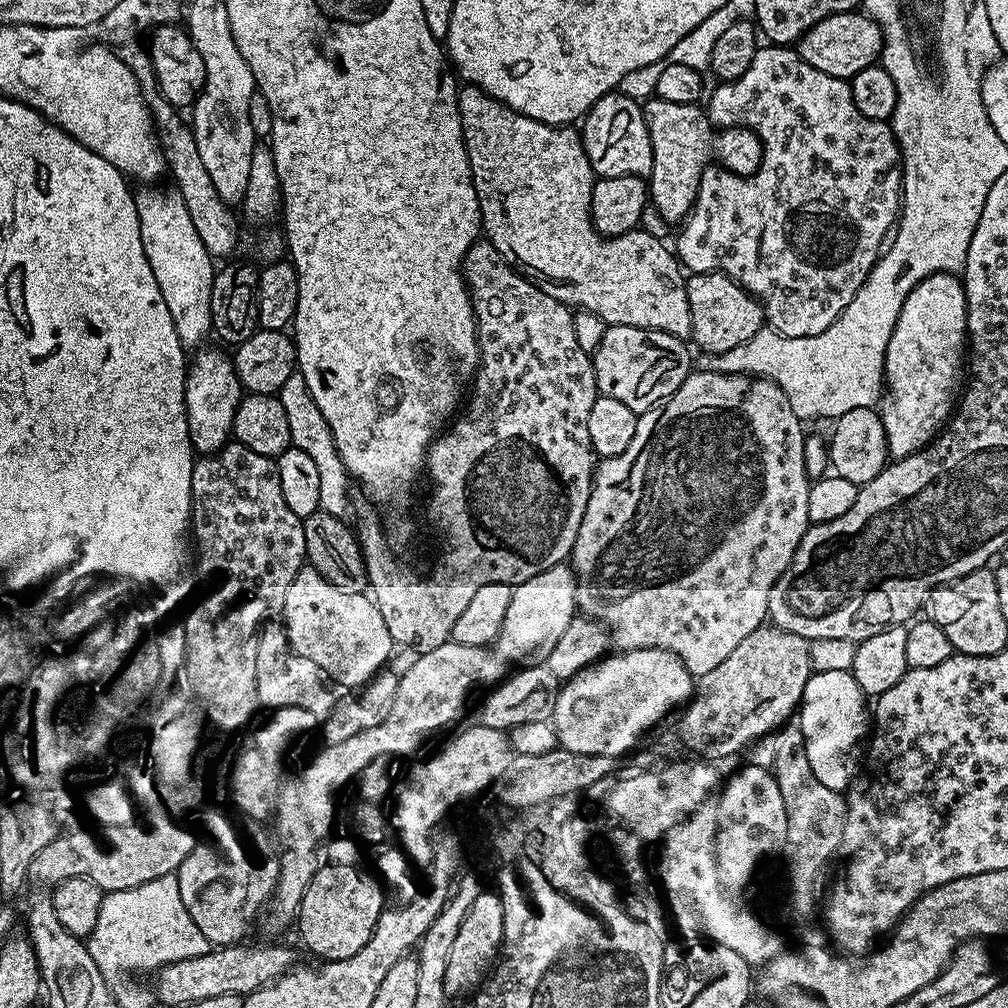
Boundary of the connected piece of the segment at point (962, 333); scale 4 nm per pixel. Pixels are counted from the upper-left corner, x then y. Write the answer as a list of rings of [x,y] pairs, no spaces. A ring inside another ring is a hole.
[[[939,272],[914,286],[902,302],[898,322],[890,334],[884,359],[884,382],[880,421],[888,439],[889,457],[908,456],[911,452],[925,448],[936,439],[947,425],[962,388],[962,377],[966,372],[966,345],[968,342],[968,307],[964,285],[959,275]]]

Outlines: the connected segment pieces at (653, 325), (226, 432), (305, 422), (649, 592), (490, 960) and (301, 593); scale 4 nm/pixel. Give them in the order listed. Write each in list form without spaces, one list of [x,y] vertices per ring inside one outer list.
[[[471,86],[461,87],[457,91],[456,109],[462,122],[464,145],[466,146],[466,154],[468,155],[470,170],[472,171],[472,185],[480,203],[482,232],[486,239],[498,250],[498,254],[502,254],[505,262],[512,265],[521,276],[543,286],[544,292],[550,294],[550,298],[568,305],[573,310],[583,310],[590,314],[598,314],[598,318],[602,318],[605,325],[621,324],[622,326],[634,326],[635,328],[649,328],[650,330],[665,332],[682,341],[687,341],[691,337],[692,327],[690,326],[690,306],[686,298],[686,276],[682,271],[682,265],[675,251],[669,245],[667,248],[652,232],[633,230],[617,236],[603,236],[592,225],[590,198],[592,197],[594,173],[590,162],[586,158],[584,142],[580,139],[580,133],[575,127],[553,126],[538,122],[534,118],[526,118],[522,114],[518,114],[513,108],[507,108],[505,104],[498,102],[494,97],[487,96],[481,88],[473,88]]]
[[[205,347],[205,352],[197,351],[196,357],[191,357],[190,363],[186,368],[186,379],[184,381],[184,405],[188,415],[188,433],[192,439],[192,447],[197,453],[211,454],[219,452],[225,444],[229,443],[232,436],[232,423],[234,414],[238,410],[242,399],[242,389],[240,380],[236,376],[236,366],[231,359],[228,360],[216,348]]]
[[[299,370],[292,372],[290,378],[286,378],[286,383],[281,386],[278,395],[282,402],[282,410],[286,410],[286,419],[290,425],[291,447],[302,450],[302,454],[307,454],[318,470],[320,511],[334,514],[334,518],[344,520],[348,512],[350,477],[334,446],[330,426],[326,418],[322,418],[322,410],[318,410],[318,402],[314,402],[310,394],[310,386],[306,386],[306,378],[302,378]]]
[[[693,370],[667,400],[639,413],[630,446],[626,446],[622,454],[605,456],[595,465],[590,502],[586,506],[582,526],[578,526],[578,538],[570,557],[572,574],[576,577],[576,607],[583,615],[600,621],[608,629],[613,649],[629,652],[661,648],[673,652],[684,663],[686,670],[699,678],[702,674],[710,674],[714,666],[719,666],[738,647],[742,638],[754,634],[754,630],[768,620],[770,590],[774,590],[778,578],[786,566],[790,566],[810,527],[810,477],[804,461],[804,428],[794,410],[790,410],[786,394],[782,394],[774,381],[738,372]]]
[[[481,890],[478,894],[478,902],[474,902],[474,906],[470,906],[470,910],[466,914],[466,918],[458,930],[458,938],[454,938],[454,946],[448,956],[448,965],[444,975],[444,991],[448,993],[449,997],[456,998],[460,995],[463,997],[465,994],[471,993],[485,979],[486,973],[493,967],[494,961],[497,959],[503,942],[504,903],[495,891]]]
[[[311,566],[301,568],[300,573],[290,582],[290,590],[286,590],[286,602],[282,613],[282,625],[288,634],[288,642],[295,655],[310,658],[317,666],[322,666],[330,678],[342,682],[350,690],[359,689],[368,683],[377,672],[385,667],[388,655],[394,651],[390,638],[390,630],[386,630],[386,622],[382,622],[382,614],[378,614],[378,606],[372,601],[371,595],[364,592],[347,592],[338,590],[318,570]]]

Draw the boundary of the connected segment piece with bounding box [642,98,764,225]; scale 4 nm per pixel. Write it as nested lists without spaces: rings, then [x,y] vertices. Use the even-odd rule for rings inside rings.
[[[659,98],[643,101],[644,119],[648,121],[648,133],[652,143],[652,172],[646,178],[651,207],[668,224],[679,225],[688,219],[688,213],[696,205],[696,195],[702,174],[715,161],[719,167],[728,168],[739,176],[753,176],[760,169],[764,157],[762,142],[748,128],[722,128],[717,130],[708,119],[707,111],[699,103],[683,104],[666,102]]]

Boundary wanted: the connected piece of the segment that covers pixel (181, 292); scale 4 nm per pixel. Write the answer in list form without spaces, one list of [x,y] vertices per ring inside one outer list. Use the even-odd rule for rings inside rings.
[[[144,186],[141,192],[135,193],[138,222],[142,234],[142,246],[146,258],[150,262],[150,270],[154,270],[154,282],[158,282],[158,290],[162,290],[162,299],[166,302],[166,310],[170,310],[170,318],[174,318],[174,330],[178,330],[178,338],[185,349],[192,350],[205,343],[204,335],[212,332],[212,278],[214,275],[214,257],[206,250],[202,238],[198,238],[198,230],[194,230],[194,221],[190,218],[190,210],[182,202],[180,193],[175,190],[163,192],[160,186]]]

